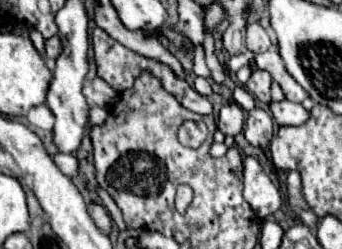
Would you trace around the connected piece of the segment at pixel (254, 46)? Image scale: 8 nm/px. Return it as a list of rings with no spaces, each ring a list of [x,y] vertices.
[[[252,22],[248,24],[248,34],[246,34],[246,46],[250,52],[258,54],[258,52],[266,52],[270,48],[270,36],[268,32],[258,24],[258,22]]]

